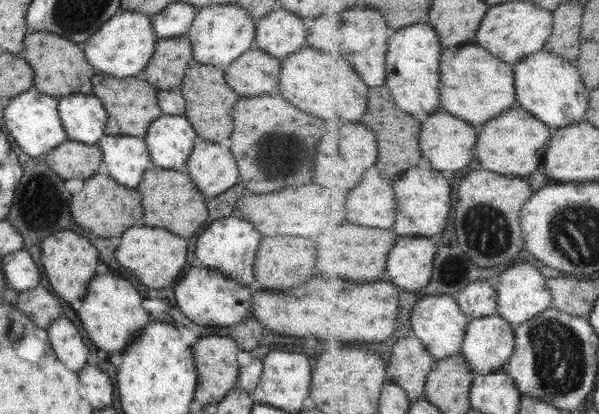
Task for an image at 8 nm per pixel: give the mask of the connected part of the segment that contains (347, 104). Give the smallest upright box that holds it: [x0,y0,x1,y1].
[278,48,369,122]

